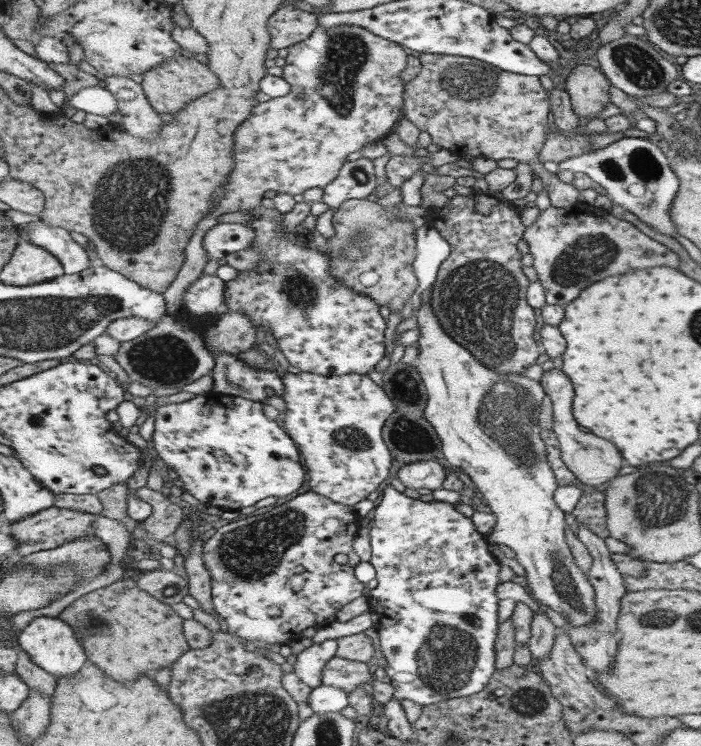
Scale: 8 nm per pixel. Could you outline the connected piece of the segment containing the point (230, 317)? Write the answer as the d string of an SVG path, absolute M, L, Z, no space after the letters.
M237 311L220 316L216 325L207 330L205 339L206 346L213 354L239 354L257 347L257 336L259 330L253 319L247 313Z

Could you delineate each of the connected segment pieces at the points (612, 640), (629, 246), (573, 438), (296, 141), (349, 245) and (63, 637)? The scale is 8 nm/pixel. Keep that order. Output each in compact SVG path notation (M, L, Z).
M583 525L583 527L579 526L578 536L579 540L585 543L585 546L593 555L593 566L591 570L589 570L588 577L596 589L597 598L595 598L595 602L597 608L597 621L593 621L593 623L585 625L584 627L573 626L561 616L561 613L557 613L557 611L554 611L545 604L539 604L539 602L537 602L531 595L531 592L529 592L529 588L525 588L525 590L527 594L530 595L530 598L538 604L538 607L542 609L545 615L548 615L549 618L553 619L555 628L558 630L565 630L565 632L572 637L573 645L584 657L587 669L590 673L595 673L595 675L597 675L599 674L599 670L601 670L601 672L603 672L603 670L609 670L613 665L613 658L615 658L616 655L618 642L618 639L614 636L613 632L617 631L620 600L627 590L623 576L617 572L615 564L613 564L613 558L611 558L611 552L609 552L605 540L599 537L599 535L596 535L595 532L591 531L587 525Z
M581 203L563 208L552 205L539 213L539 218L528 228L524 235L530 254L533 258L533 268L538 278L543 283L545 302L547 305L569 305L580 299L580 295L595 284L609 276L619 276L629 270L647 270L655 266L679 268L677 254L663 244L645 236L625 220L613 218L607 211L598 210L596 207L586 207Z
M553 368L543 373L541 377L541 385L544 392L552 401L552 418L553 430L561 445L561 458L568 464L569 470L583 484L587 486L599 486L603 482L610 482L613 477L619 472L619 468L625 464L619 456L619 452L615 450L613 442L604 440L591 433L585 433L581 430L581 426L577 424L575 416L573 416L573 400L575 400L575 386L571 382L571 378L563 372L563 369Z
M341 24L333 28L319 26L307 40L294 44L288 49L283 66L283 77L292 86L291 92L284 97L271 98L257 104L251 116L236 132L236 164L230 182L220 192L215 207L198 225L195 235L185 252L183 268L179 270L175 282L167 288L165 311L167 315L178 315L182 308L184 292L204 272L209 260L205 249L205 236L219 223L219 216L229 212L247 212L259 207L265 199L265 192L287 193L299 199L311 188L324 190L340 176L349 156L367 146L369 142L382 141L395 130L404 116L405 86L401 72L407 68L409 54L400 44L381 38L353 24Z
M373 195L368 199L346 201L333 216L335 234L325 249L333 260L333 276L355 293L371 297L377 305L387 306L392 312L401 312L419 288L419 277L413 267L417 260L417 226L394 218L393 207L385 211L381 200Z
M60 616L34 618L16 638L20 646L34 659L36 664L57 680L76 675L87 662L85 648L78 639L75 629Z

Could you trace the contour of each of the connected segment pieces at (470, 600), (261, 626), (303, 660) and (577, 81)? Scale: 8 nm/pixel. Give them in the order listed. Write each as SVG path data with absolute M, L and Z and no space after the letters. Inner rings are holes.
M385 483L382 488L383 498L375 508L375 517L370 528L372 538L372 559L370 563L376 570L376 577L368 594L369 610L377 617L377 629L379 632L381 653L387 660L385 671L395 685L395 699L409 699L419 704L422 708L431 704L439 704L449 699L475 695L489 686L492 676L496 675L497 669L497 640L499 639L500 626L499 618L499 596L497 588L501 584L501 564L489 550L489 539L475 528L471 517L464 516L455 508L456 504L428 501L409 498L403 492L393 488L390 483Z
M309 490L265 514L220 523L216 533L203 546L203 560L212 576L215 609L227 622L227 631L276 649L279 645L301 639L307 628L318 628L336 620L337 610L363 596L365 590L365 583L355 578L355 566L362 561L354 547L362 528L360 518L353 507ZM337 554L347 554L344 565L335 562Z
M337 639L311 645L298 654L294 673L302 683L313 690L323 684L324 671L337 652Z
M590 63L575 66L572 68L571 73L566 77L565 84L566 91L572 96L574 112L583 121L587 118L597 118L597 116L607 108L607 104L611 104L609 88L611 88L612 84L597 64Z

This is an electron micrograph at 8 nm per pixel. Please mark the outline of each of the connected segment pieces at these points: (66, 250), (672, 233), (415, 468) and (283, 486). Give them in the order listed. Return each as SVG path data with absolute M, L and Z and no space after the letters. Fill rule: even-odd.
M39 219L29 223L28 230L24 234L33 244L41 245L49 252L53 252L64 265L66 274L83 272L97 264L89 258L85 248L77 240L73 240L71 232L65 228L50 226Z
M622 137L609 146L577 156L555 166L555 174L566 170L580 172L589 176L595 183L605 189L612 204L627 210L663 236L675 238L678 233L669 216L669 205L679 191L679 179L671 171L669 158L655 145L655 140L638 137Z
M435 460L417 461L405 465L398 473L400 482L418 492L435 491L444 488L448 472Z
M209 392L201 395L196 395L195 398L189 399L180 403L171 403L162 405L156 410L154 415L154 435L153 445L157 452L156 457L162 465L167 466L173 470L178 476L184 489L189 490L190 494L194 496L201 504L208 506L215 506L220 509L240 510L241 508L249 508L261 502L261 498L269 498L275 496L276 498L285 498L299 492L301 486L305 484L307 476L305 476L305 466L303 463L303 456L300 452L300 447L293 441L293 438L288 434L288 431L281 422L271 420L265 412L263 412L263 403L254 400L249 400L239 396L227 395L219 392Z

